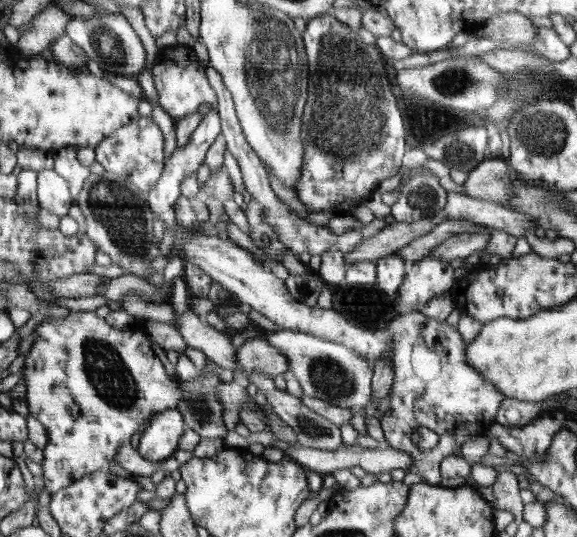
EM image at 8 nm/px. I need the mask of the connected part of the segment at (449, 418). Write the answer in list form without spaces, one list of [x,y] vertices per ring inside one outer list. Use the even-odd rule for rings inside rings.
[[[211,106],[211,108],[210,108],[210,110],[209,110],[209,112],[207,112],[207,113],[206,113],[206,114],[203,114],[203,120],[201,120],[201,122],[199,122],[199,126],[197,126],[197,128],[196,128],[196,129],[195,129],[195,130],[194,130],[194,132],[193,132],[193,135],[192,135],[192,136],[191,136],[191,137],[190,137],[190,140],[189,140],[189,141],[188,141],[188,142],[187,142],[187,144],[185,144],[185,145],[184,145],[184,146],[181,146],[181,147],[180,147],[180,148],[179,148],[179,147],[177,147],[177,148],[176,148],[176,150],[175,150],[175,152],[173,152],[173,154],[171,154],[171,156],[169,156],[169,158],[166,158],[166,160],[165,160],[165,164],[164,164],[164,171],[163,171],[163,172],[162,172],[162,173],[161,173],[161,176],[160,176],[160,179],[159,179],[159,180],[158,180],[158,181],[157,181],[157,183],[155,183],[155,186],[154,186],[154,187],[153,187],[153,188],[152,188],[152,189],[151,189],[151,190],[150,190],[150,191],[149,191],[149,198],[148,198],[148,199],[149,199],[149,205],[151,205],[151,208],[152,208],[152,210],[153,210],[153,211],[155,211],[155,213],[159,213],[159,215],[161,215],[161,219],[163,219],[163,221],[165,221],[165,230],[166,230],[166,229],[167,229],[167,228],[172,228],[172,229],[174,229],[174,230],[175,230],[175,235],[174,235],[174,236],[175,236],[175,238],[176,238],[176,239],[177,239],[177,241],[175,241],[175,245],[174,245],[174,246],[173,246],[173,248],[174,248],[174,249],[173,249],[173,253],[175,253],[175,252],[178,252],[178,250],[177,250],[177,249],[176,249],[176,248],[175,248],[175,246],[176,246],[176,243],[178,243],[178,248],[179,248],[179,249],[181,249],[181,250],[182,250],[182,252],[184,252],[184,256],[183,256],[183,259],[184,259],[184,262],[185,262],[185,263],[186,263],[186,264],[193,264],[193,265],[199,265],[199,267],[201,267],[201,269],[203,269],[203,271],[205,271],[205,273],[207,273],[207,274],[208,274],[208,275],[209,275],[209,276],[212,276],[212,280],[215,280],[215,281],[217,281],[217,282],[220,282],[220,284],[221,284],[221,285],[223,285],[223,286],[224,286],[224,288],[225,288],[225,289],[228,289],[228,290],[229,290],[229,292],[231,292],[231,293],[232,293],[232,295],[233,295],[233,296],[234,296],[234,298],[236,298],[236,303],[241,303],[241,302],[244,302],[244,303],[245,303],[245,304],[249,304],[249,306],[251,306],[251,308],[252,308],[252,309],[253,309],[253,310],[256,310],[256,311],[257,311],[257,312],[259,312],[259,313],[261,313],[261,314],[262,314],[262,315],[263,315],[263,316],[264,316],[264,317],[267,317],[267,318],[269,318],[269,320],[270,320],[270,321],[273,321],[273,322],[275,322],[275,324],[276,324],[276,325],[279,325],[279,326],[281,326],[281,328],[283,328],[283,329],[289,329],[289,330],[292,330],[292,331],[299,331],[299,332],[304,332],[304,333],[305,333],[305,334],[311,334],[311,335],[313,335],[313,336],[316,336],[316,337],[319,337],[319,338],[323,338],[323,339],[325,339],[325,340],[330,340],[330,341],[333,341],[333,342],[339,342],[339,343],[341,343],[341,344],[343,344],[343,345],[345,345],[345,346],[346,346],[346,347],[347,347],[347,348],[348,348],[348,349],[353,349],[353,351],[355,351],[355,352],[357,352],[357,354],[359,354],[359,356],[360,356],[360,357],[361,357],[361,358],[362,358],[362,359],[365,359],[365,360],[367,360],[367,362],[368,362],[368,363],[369,363],[369,364],[370,364],[370,365],[371,365],[371,366],[373,366],[373,365],[374,365],[374,364],[375,364],[375,363],[377,363],[377,359],[381,359],[381,355],[383,355],[383,353],[389,353],[389,357],[391,357],[391,361],[393,361],[393,371],[395,371],[395,378],[393,378],[393,384],[392,384],[392,386],[391,386],[391,390],[392,390],[392,391],[393,391],[393,393],[392,393],[392,394],[389,394],[389,395],[388,395],[388,396],[389,396],[389,399],[391,399],[391,410],[389,410],[389,412],[385,412],[385,414],[383,414],[383,415],[381,415],[381,416],[380,416],[380,422],[381,422],[381,427],[382,427],[382,429],[383,429],[383,432],[384,432],[384,435],[385,435],[385,437],[386,437],[386,439],[387,439],[387,440],[388,440],[388,443],[389,443],[389,446],[391,446],[391,447],[393,447],[393,448],[395,448],[395,449],[399,449],[399,450],[403,450],[403,451],[405,451],[405,452],[407,452],[407,453],[411,453],[411,455],[413,455],[413,466],[411,466],[411,468],[409,468],[409,472],[414,472],[414,473],[417,473],[417,474],[419,474],[419,475],[421,475],[421,477],[423,477],[423,480],[424,480],[424,481],[425,481],[425,482],[427,482],[427,483],[428,483],[428,484],[429,484],[429,485],[438,485],[438,484],[439,484],[439,483],[441,483],[441,480],[442,480],[442,477],[441,477],[441,476],[440,476],[440,474],[441,474],[441,472],[440,472],[440,464],[441,464],[441,461],[442,461],[442,460],[443,460],[443,459],[444,459],[444,458],[445,458],[445,457],[446,457],[446,456],[449,456],[449,455],[455,455],[455,454],[457,454],[457,451],[459,451],[459,450],[461,450],[461,446],[462,446],[462,444],[463,444],[463,443],[464,443],[464,441],[465,441],[465,439],[466,439],[466,438],[469,438],[469,437],[471,437],[471,436],[472,436],[472,435],[475,435],[475,434],[480,434],[480,433],[483,433],[483,431],[484,431],[484,430],[485,430],[485,428],[487,428],[487,427],[488,427],[488,425],[489,425],[489,424],[490,424],[490,423],[493,423],[493,422],[494,422],[494,421],[495,421],[495,420],[496,420],[496,414],[497,414],[497,412],[499,412],[499,408],[501,408],[501,402],[503,402],[503,400],[504,400],[504,396],[503,396],[503,393],[501,393],[501,391],[499,391],[499,389],[497,389],[497,386],[495,386],[495,385],[493,385],[493,383],[491,383],[491,381],[487,381],[487,379],[485,379],[485,377],[483,377],[483,375],[481,375],[481,373],[479,373],[479,371],[477,371],[477,369],[475,369],[475,368],[473,368],[473,367],[471,367],[471,365],[469,365],[469,363],[467,363],[467,355],[465,355],[465,344],[466,344],[466,342],[465,342],[465,341],[464,341],[464,340],[463,340],[463,339],[462,339],[462,336],[461,336],[461,335],[460,335],[460,334],[459,334],[459,331],[458,331],[458,330],[457,330],[457,329],[455,329],[455,327],[452,327],[452,326],[451,326],[451,325],[448,325],[448,324],[447,324],[447,323],[446,323],[446,322],[445,322],[445,323],[443,323],[443,322],[437,322],[437,320],[433,320],[433,319],[432,319],[432,318],[429,318],[429,317],[428,317],[428,316],[425,316],[425,314],[423,314],[423,313],[422,313],[422,312],[421,312],[421,311],[420,311],[420,310],[417,310],[417,311],[406,311],[406,312],[401,312],[401,311],[400,311],[400,310],[399,310],[399,308],[395,308],[395,307],[396,307],[396,303],[394,303],[394,302],[391,302],[391,299],[390,299],[390,298],[389,298],[389,296],[387,296],[387,295],[386,295],[386,294],[385,294],[385,292],[384,292],[384,293],[383,293],[383,291],[381,291],[381,289],[379,289],[379,288],[378,288],[378,287],[377,287],[377,286],[376,286],[376,285],[375,285],[375,284],[373,284],[373,285],[365,285],[365,286],[357,286],[357,287],[353,287],[353,288],[352,288],[352,291],[353,291],[353,292],[358,292],[358,293],[356,293],[356,295],[355,295],[355,296],[354,296],[354,300],[355,300],[355,301],[356,301],[356,303],[351,303],[351,286],[350,286],[350,287],[349,287],[349,286],[344,286],[344,285],[343,285],[343,287],[341,287],[341,288],[340,288],[340,289],[339,289],[339,290],[338,290],[338,291],[337,291],[337,292],[336,292],[336,293],[335,293],[335,294],[333,294],[333,298],[332,298],[332,308],[330,308],[330,309],[324,309],[324,308],[321,308],[321,307],[320,307],[320,306],[319,306],[319,305],[317,305],[317,306],[307,306],[307,304],[303,304],[303,302],[297,302],[297,300],[295,300],[295,298],[293,298],[293,296],[291,296],[291,295],[290,295],[290,291],[289,291],[289,290],[288,290],[288,287],[287,287],[287,286],[286,286],[286,282],[285,282],[285,281],[283,281],[283,280],[279,280],[279,278],[277,278],[277,276],[276,276],[276,275],[275,275],[275,274],[274,274],[274,273],[273,273],[273,272],[271,272],[271,270],[268,270],[268,268],[267,268],[267,267],[266,267],[266,264],[265,264],[265,263],[262,263],[262,264],[260,264],[260,263],[259,263],[259,266],[258,266],[258,264],[257,264],[257,261],[255,261],[255,260],[254,260],[254,259],[253,259],[253,257],[252,257],[252,256],[251,256],[251,253],[250,253],[250,252],[249,252],[249,251],[247,251],[247,250],[245,250],[245,249],[244,249],[244,248],[242,248],[242,247],[239,247],[239,246],[238,246],[238,245],[237,245],[237,244],[235,244],[235,242],[233,242],[233,240],[231,240],[231,239],[229,239],[229,238],[226,238],[226,237],[225,237],[225,236],[224,236],[224,235],[223,235],[223,234],[222,234],[222,235],[215,235],[215,236],[204,236],[204,235],[203,235],[203,234],[198,234],[198,232],[197,232],[197,228],[196,228],[196,227],[190,227],[190,228],[187,228],[187,227],[183,227],[183,226],[181,226],[181,224],[179,224],[179,222],[177,222],[177,218],[176,218],[176,212],[175,212],[175,206],[176,206],[176,202],[177,202],[177,199],[179,199],[179,198],[180,198],[180,195],[181,195],[181,194],[182,194],[182,192],[181,192],[181,182],[183,182],[183,180],[185,180],[185,179],[187,179],[187,176],[195,176],[195,174],[197,174],[197,169],[198,169],[198,168],[201,168],[201,164],[203,164],[203,161],[205,161],[205,159],[206,159],[206,154],[207,154],[207,152],[208,152],[208,151],[209,151],[209,148],[210,148],[210,147],[211,147],[211,145],[212,145],[212,144],[213,144],[213,143],[214,143],[214,141],[215,141],[215,139],[216,139],[216,138],[217,138],[217,136],[219,136],[219,134],[220,134],[220,133],[221,133],[221,132],[222,132],[222,130],[223,130],[223,125],[222,125],[222,124],[221,124],[221,122],[220,122],[220,116],[219,116],[219,114],[217,114],[217,112],[216,112],[216,111],[215,111],[215,110],[214,110],[214,108],[213,108],[213,107],[212,107],[212,106]],[[421,426],[425,426],[425,428],[429,428],[429,430],[433,430],[433,432],[435,432],[435,434],[437,434],[437,436],[439,436],[439,440],[438,440],[438,442],[437,442],[437,445],[436,445],[436,446],[435,446],[435,447],[433,447],[433,449],[431,449],[431,450],[429,450],[429,449],[426,449],[426,450],[425,450],[425,451],[423,451],[423,450],[421,450],[421,449],[419,449],[419,448],[417,448],[417,447],[416,447],[416,446],[414,446],[414,444],[413,444],[413,431],[414,431],[414,429],[417,429],[417,428],[421,428]]]

